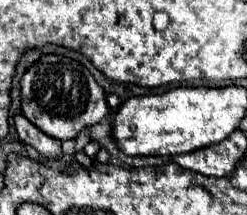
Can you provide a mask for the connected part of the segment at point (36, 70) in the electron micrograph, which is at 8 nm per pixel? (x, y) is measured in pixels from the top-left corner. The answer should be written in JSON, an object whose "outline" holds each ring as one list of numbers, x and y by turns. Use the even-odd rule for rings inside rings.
{"outline":[[45,54,33,62,21,76,21,112,41,132,57,140,77,138,81,128,99,124,109,114,109,104,103,88,95,82,93,74,79,62,61,56],[55,118,57,120,47,120]]}

